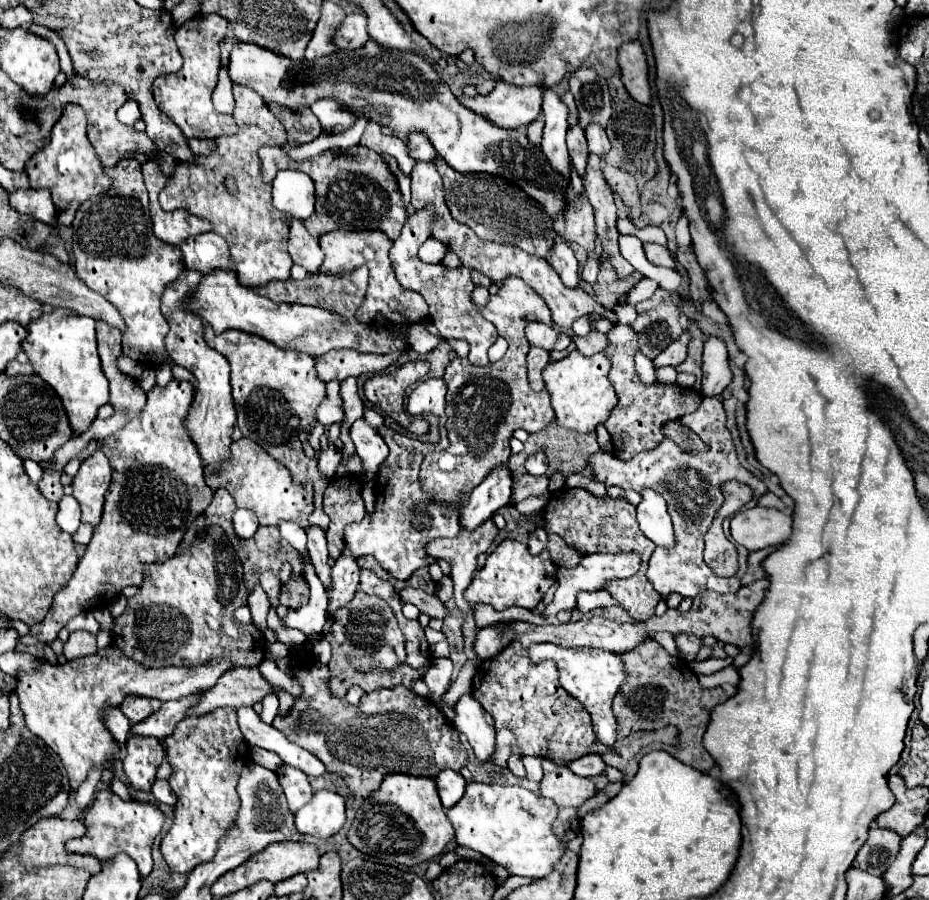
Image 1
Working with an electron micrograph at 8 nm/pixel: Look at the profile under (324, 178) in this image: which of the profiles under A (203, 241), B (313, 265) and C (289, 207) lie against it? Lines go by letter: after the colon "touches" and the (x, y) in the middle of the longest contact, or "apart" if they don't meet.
A: apart
B: touches (309, 231)
C: touches (313, 186)

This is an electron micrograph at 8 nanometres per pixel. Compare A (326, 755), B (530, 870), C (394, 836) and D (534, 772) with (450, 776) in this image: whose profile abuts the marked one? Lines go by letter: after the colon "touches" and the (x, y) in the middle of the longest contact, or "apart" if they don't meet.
A: touches (445, 768)
B: touches (459, 799)
C: touches (439, 795)
D: apart

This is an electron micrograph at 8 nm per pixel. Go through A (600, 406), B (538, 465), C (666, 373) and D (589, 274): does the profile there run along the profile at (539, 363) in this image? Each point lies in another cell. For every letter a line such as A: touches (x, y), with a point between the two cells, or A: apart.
A: touches (541, 375)
B: apart
C: apart
D: apart

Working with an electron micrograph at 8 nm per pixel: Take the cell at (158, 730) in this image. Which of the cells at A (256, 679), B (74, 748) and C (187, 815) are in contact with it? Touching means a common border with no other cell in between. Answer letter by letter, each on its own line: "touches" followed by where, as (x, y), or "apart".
A: touches (193, 705)
B: touches (179, 698)
C: touches (175, 728)

